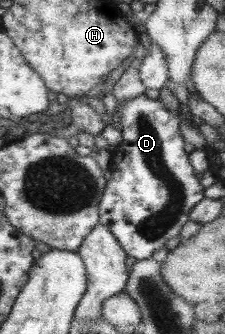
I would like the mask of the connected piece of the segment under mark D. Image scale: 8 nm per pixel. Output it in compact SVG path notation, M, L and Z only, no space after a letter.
M143 93L132 100L116 104L114 115L118 115L122 126L122 140L115 146L116 150L110 153L110 180L105 182L104 191L100 195L99 223L115 236L126 255L132 256L134 260L144 260L150 258L155 250L164 247L166 240L179 234L181 226L188 220L190 208L204 198L203 188L188 163L188 154L182 149L179 119L164 108L160 100L152 100Z

